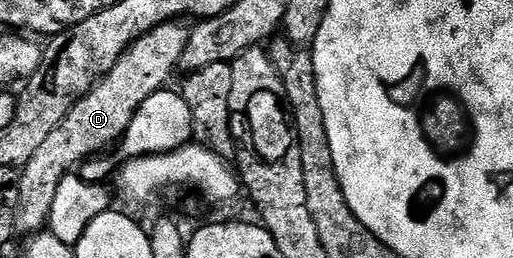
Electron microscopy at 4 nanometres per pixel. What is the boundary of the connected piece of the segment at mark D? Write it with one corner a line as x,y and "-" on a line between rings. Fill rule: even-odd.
166,21
161,27
157,27
153,31
149,31
145,35
141,35
141,39
134,41
129,48
121,55
121,59
117,59
117,63
113,68
99,78
99,81
85,96
72,107
69,115
65,115
65,119
61,119
61,123
57,127
53,127
53,131
49,134
49,139
45,139
45,143
41,143
41,148
33,154
33,159
29,159
29,163
23,166
19,175
19,216
20,222
27,221
27,225
31,231
39,231
47,225
47,220
53,209
53,198
57,195
57,187
61,187
61,179
74,174
75,169
82,161
90,162
92,159
98,158
111,144
121,142
126,132
129,131
129,125
133,122
133,117
137,114
138,108
155,92
162,90
167,80
175,73
175,68
180,68
183,60
183,52
185,51
185,43
189,43
189,35
191,29
186,24
179,21

